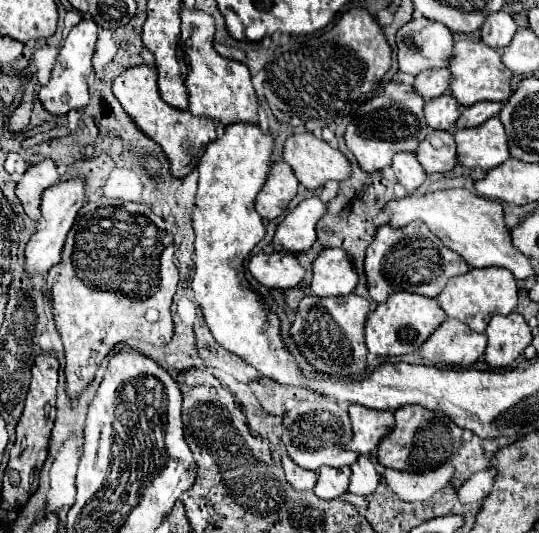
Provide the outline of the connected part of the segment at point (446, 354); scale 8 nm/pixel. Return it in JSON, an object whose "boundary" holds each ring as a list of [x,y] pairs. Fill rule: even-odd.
{"boundary":[[[446,319],[432,337],[422,345],[422,359],[432,365],[452,365],[470,367],[474,365],[486,349],[486,335],[472,331],[468,325]]]}

